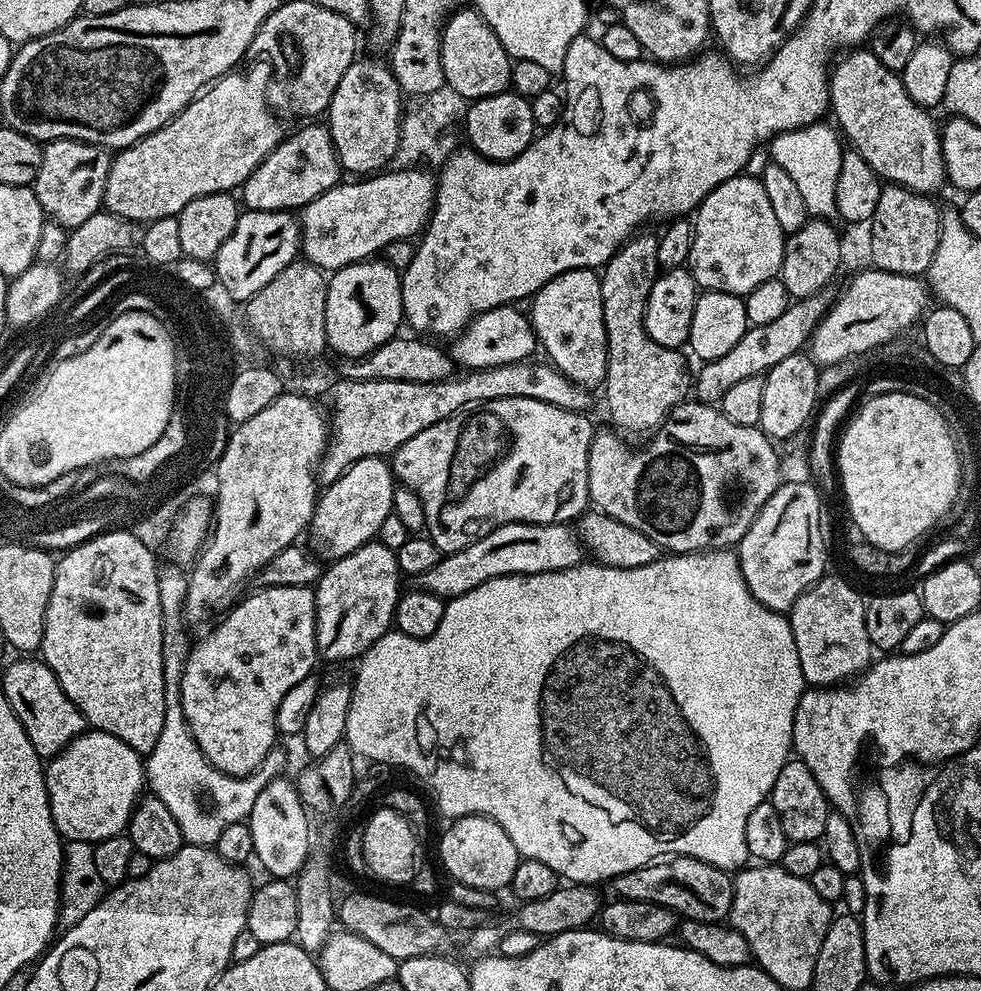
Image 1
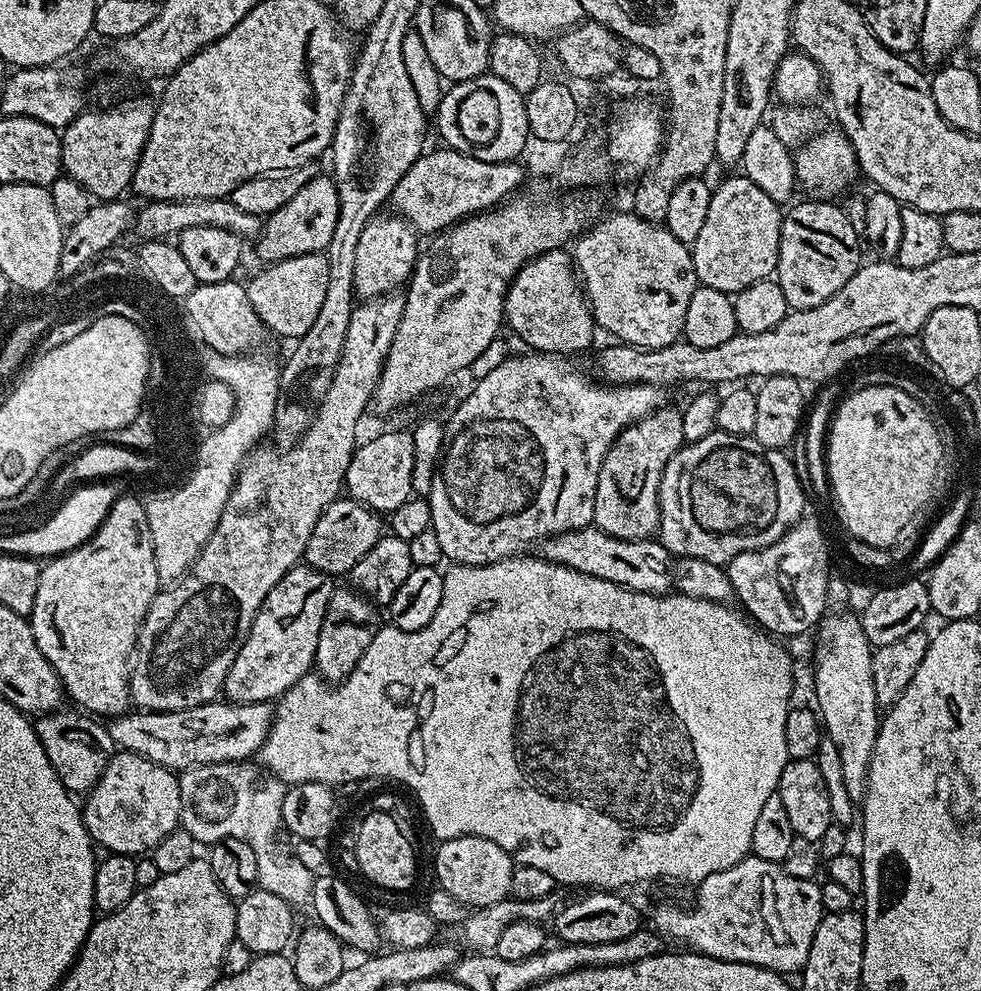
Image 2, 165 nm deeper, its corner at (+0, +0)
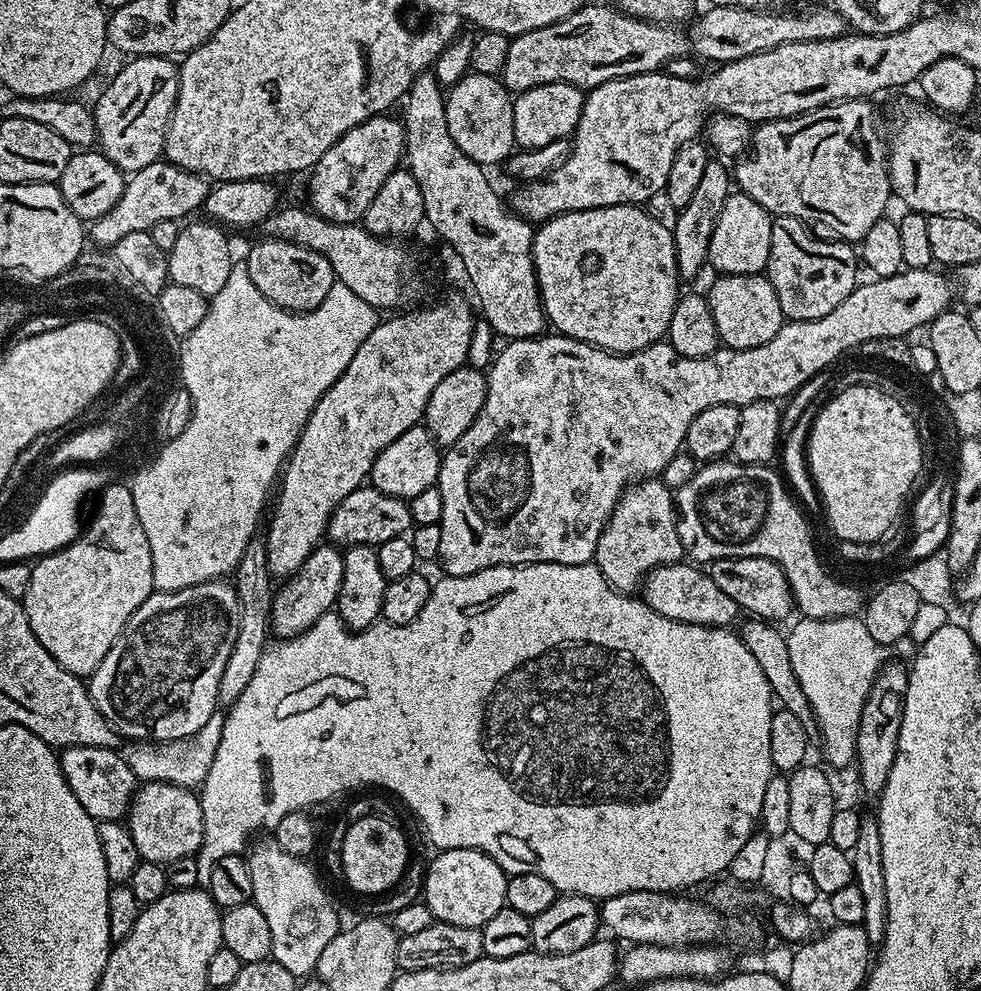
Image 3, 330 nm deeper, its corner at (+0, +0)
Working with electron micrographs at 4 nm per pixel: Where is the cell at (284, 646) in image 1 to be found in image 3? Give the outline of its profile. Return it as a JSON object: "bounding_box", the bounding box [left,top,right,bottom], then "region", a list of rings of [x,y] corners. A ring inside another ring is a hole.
{"bounding_box":[270,543,344,638],"region":[[[321,543],[302,562],[302,566],[292,576],[283,581],[284,584],[275,589],[272,597],[270,628],[280,638],[295,638],[305,632],[322,614],[333,611],[338,590],[342,586],[342,562],[344,553],[331,543]]]}

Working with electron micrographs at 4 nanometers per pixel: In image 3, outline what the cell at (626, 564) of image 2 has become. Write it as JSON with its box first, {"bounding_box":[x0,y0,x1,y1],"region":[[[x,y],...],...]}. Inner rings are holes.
{"bounding_box":[642,562,742,628],"region":[[[692,562],[663,564],[649,572],[642,585],[642,599],[651,608],[658,610],[658,614],[687,624],[710,624],[714,628],[728,628],[732,623],[735,625],[742,616],[738,602],[729,598],[703,567]]]}

